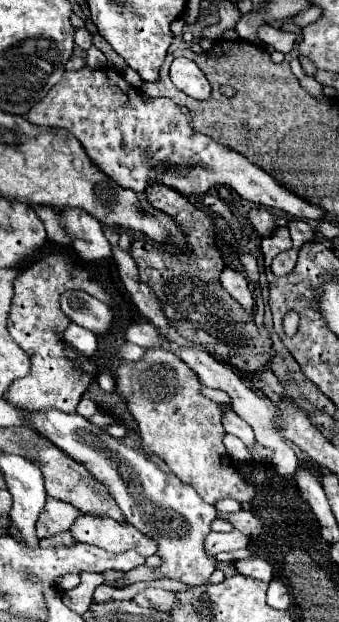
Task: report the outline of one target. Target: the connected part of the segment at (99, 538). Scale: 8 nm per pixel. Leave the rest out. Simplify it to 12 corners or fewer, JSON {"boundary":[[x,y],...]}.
{"boundary":[[79,516],[73,538],[109,552],[155,554],[151,538],[113,518]]}

